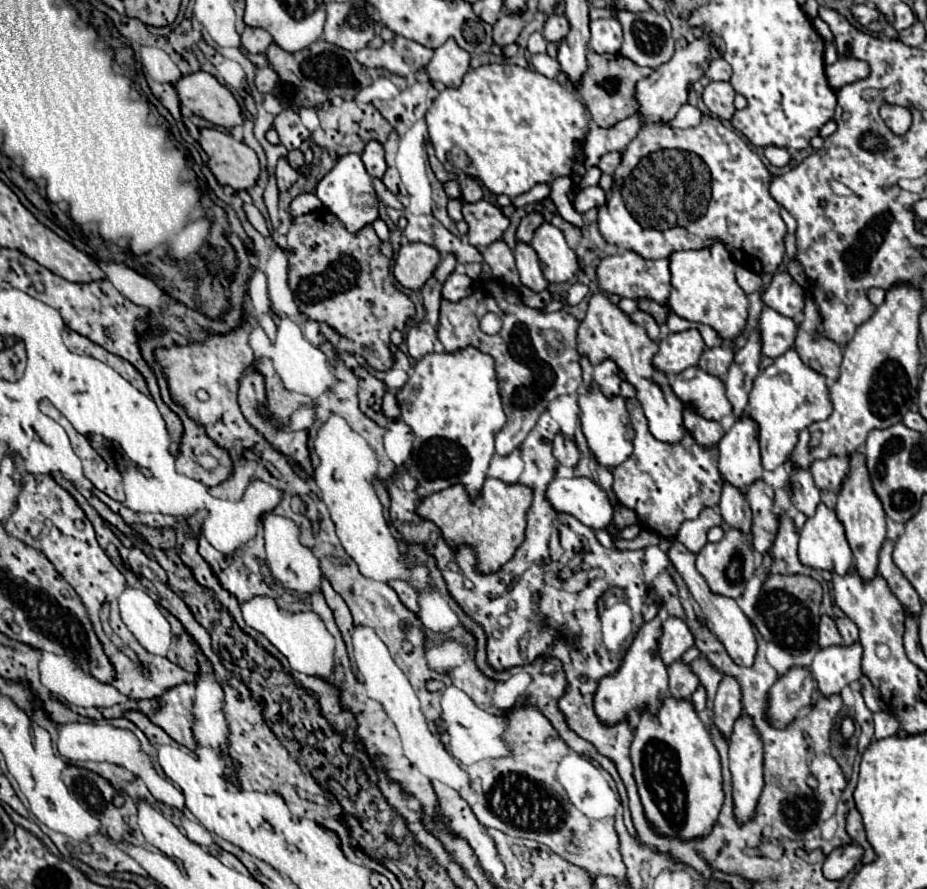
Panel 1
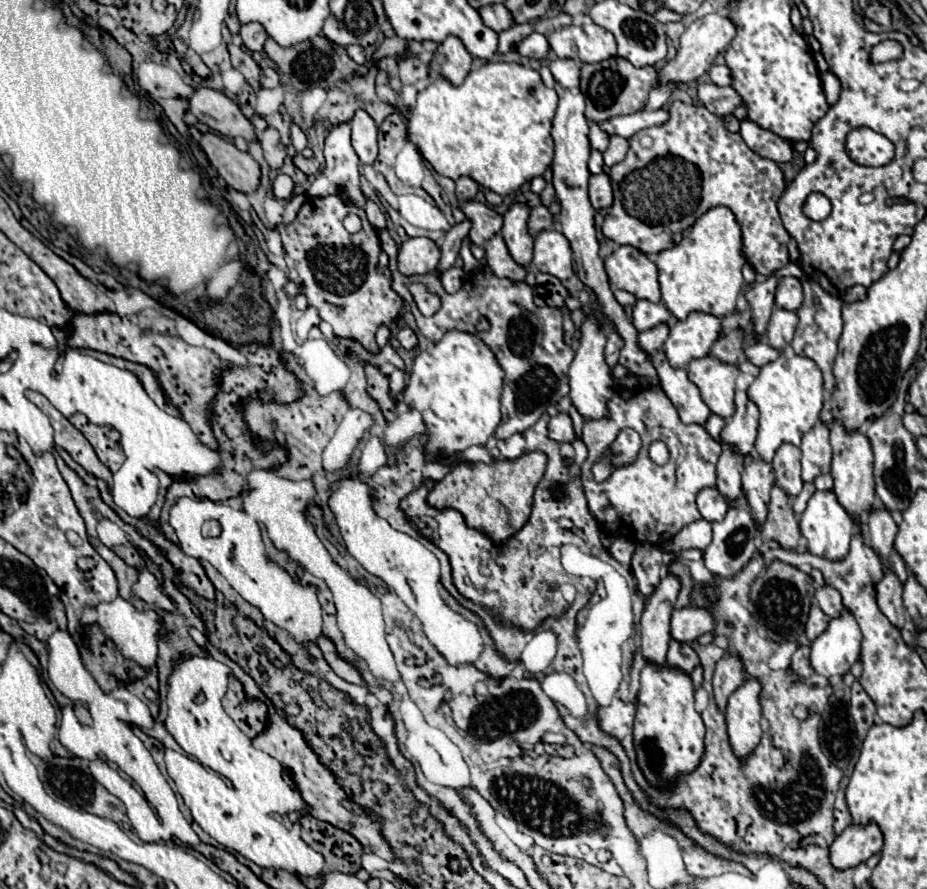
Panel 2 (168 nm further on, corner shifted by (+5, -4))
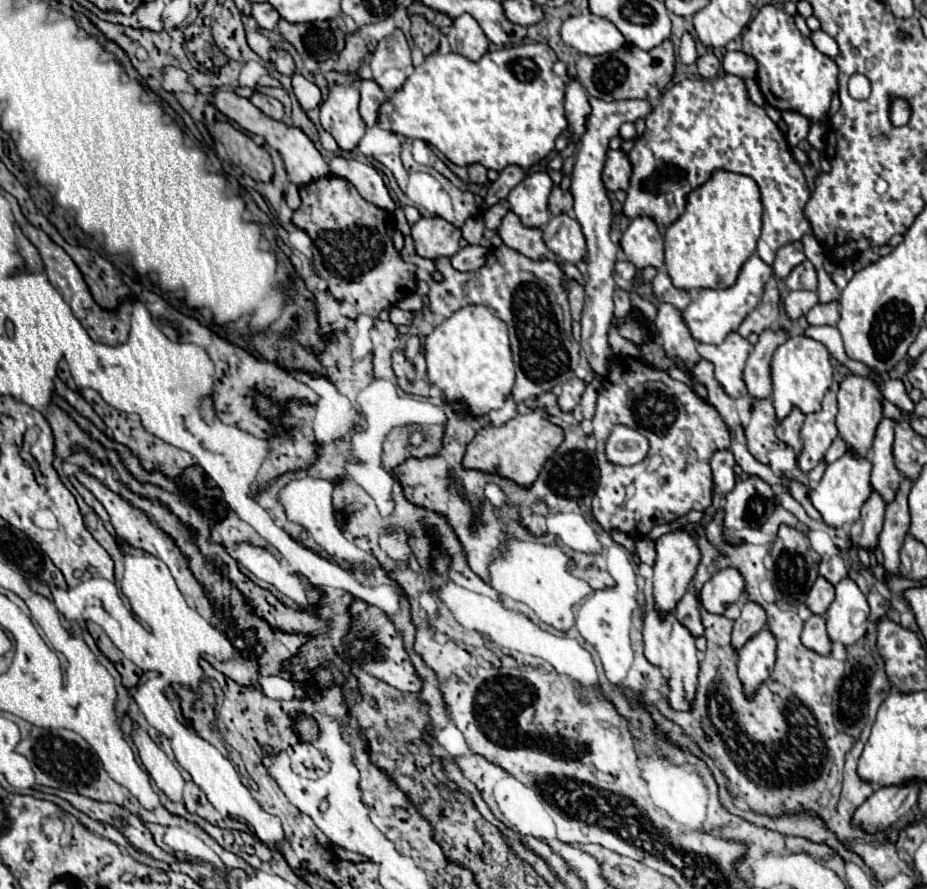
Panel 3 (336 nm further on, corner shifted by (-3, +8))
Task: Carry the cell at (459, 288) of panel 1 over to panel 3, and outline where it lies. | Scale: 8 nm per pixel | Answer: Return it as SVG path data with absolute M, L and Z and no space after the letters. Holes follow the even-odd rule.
M467 244L465 248L461 248L453 258L451 264L453 268L461 270L461 272L471 272L481 268L481 264L485 264L487 260L487 248L481 244Z

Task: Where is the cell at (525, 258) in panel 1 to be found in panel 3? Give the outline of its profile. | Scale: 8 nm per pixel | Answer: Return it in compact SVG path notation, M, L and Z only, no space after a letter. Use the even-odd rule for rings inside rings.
M533 172L521 180L507 196L511 210L529 228L541 228L549 222L551 214L547 208L547 198L553 188L553 180L547 172Z

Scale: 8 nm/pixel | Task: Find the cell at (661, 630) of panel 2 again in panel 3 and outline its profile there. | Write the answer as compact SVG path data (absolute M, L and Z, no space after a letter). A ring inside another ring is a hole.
M685 528L667 532L661 538L657 538L655 550L657 550L657 560L653 566L653 570L655 570L655 574L653 574L653 602L661 614L667 614L675 608L675 604L687 592L691 578L695 576L697 564L701 560L701 550L697 546L697 536Z

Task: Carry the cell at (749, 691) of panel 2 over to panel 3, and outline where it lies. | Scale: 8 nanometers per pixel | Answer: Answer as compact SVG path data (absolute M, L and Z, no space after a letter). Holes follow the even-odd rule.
M763 628L761 632L757 632L757 636L753 636L753 640L747 640L739 650L739 678L745 686L745 692L753 694L769 678L773 666L775 666L775 636L773 632L769 632L769 628Z

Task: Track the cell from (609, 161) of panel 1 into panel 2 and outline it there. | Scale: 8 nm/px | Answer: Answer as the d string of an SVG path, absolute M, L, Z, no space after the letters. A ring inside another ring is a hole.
M613 136L611 138L611 144L609 148L603 152L603 158L605 158L605 164L607 166L613 166L617 162L621 162L627 154L627 148L629 148L629 142L627 138L621 138L621 136Z

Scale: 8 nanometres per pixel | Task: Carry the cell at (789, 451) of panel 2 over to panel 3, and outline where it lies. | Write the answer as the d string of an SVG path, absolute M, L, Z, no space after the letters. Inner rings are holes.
M793 408L793 412L789 412L789 416L785 416L785 420L781 420L781 424L775 426L777 438L783 440L787 446L791 446L795 452L801 452L801 448L803 448L803 440L799 436L803 420L805 420L805 414L797 412L797 408Z

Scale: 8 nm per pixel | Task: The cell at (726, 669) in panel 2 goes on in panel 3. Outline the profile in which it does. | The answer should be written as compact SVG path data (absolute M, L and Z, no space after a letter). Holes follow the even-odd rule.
M745 600L741 608L741 616L733 626L733 646L741 648L753 634L757 634L767 622L765 610L761 604L753 604L753 600Z

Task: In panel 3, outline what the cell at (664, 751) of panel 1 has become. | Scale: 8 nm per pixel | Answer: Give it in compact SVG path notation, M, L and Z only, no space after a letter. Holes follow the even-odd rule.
M653 608L645 610L643 614L643 640L645 640L645 658L651 664L659 666L661 670L667 670L671 708L691 710L691 700L697 690L697 672L699 672L695 636L673 616L673 612L661 616L659 610Z

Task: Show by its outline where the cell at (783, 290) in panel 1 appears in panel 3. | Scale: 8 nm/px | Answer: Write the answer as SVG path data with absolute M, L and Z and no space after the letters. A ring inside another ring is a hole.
M809 260L795 266L785 278L789 290L817 290L817 272Z

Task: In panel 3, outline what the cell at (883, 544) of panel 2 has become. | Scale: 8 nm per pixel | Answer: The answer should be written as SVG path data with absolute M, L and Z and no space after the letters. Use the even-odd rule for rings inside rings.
M883 418L877 426L875 440L869 452L869 460L873 464L871 472L871 484L873 488L883 496L885 502L891 502L895 498L895 492L899 490L901 472L897 472L897 466L893 464L893 428L897 420Z

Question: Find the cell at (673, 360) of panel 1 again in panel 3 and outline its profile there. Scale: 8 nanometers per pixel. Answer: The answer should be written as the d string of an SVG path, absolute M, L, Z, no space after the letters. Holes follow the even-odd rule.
M753 254L741 266L737 282L733 286L715 288L715 290L713 288L699 288L693 296L693 302L683 310L683 318L691 330L691 336L697 342L721 344L721 340L725 340L725 336L729 332L735 332L741 326L741 322L745 320L745 316L759 304L763 288L771 276L773 276L773 268L769 264L765 264L757 254Z

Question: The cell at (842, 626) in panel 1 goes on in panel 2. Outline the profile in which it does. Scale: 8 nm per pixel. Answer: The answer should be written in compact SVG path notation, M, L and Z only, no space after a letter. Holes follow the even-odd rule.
M823 586L815 592L815 598L819 602L819 608L829 616L829 618L837 618L841 616L843 612L843 602L841 602L841 596L837 590L829 588L829 586Z

